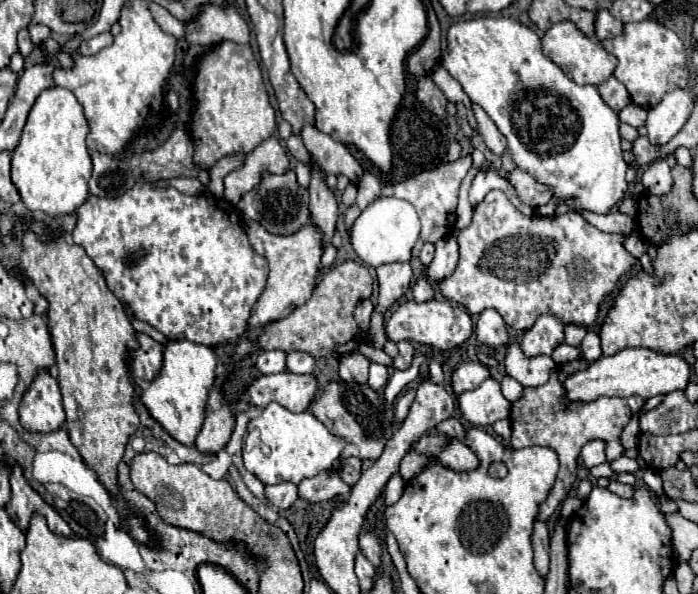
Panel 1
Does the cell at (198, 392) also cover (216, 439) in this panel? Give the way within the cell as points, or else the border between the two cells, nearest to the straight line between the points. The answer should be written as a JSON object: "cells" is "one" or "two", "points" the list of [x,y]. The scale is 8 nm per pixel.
{"cells":"two","points":[[195,446],[198,433],[204,424],[209,390],[213,387],[219,374]]}

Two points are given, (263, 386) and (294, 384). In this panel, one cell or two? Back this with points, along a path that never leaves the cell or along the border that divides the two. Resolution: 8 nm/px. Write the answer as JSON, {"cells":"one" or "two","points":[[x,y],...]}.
{"cells":"one","points":[[274,381],[285,388]]}

